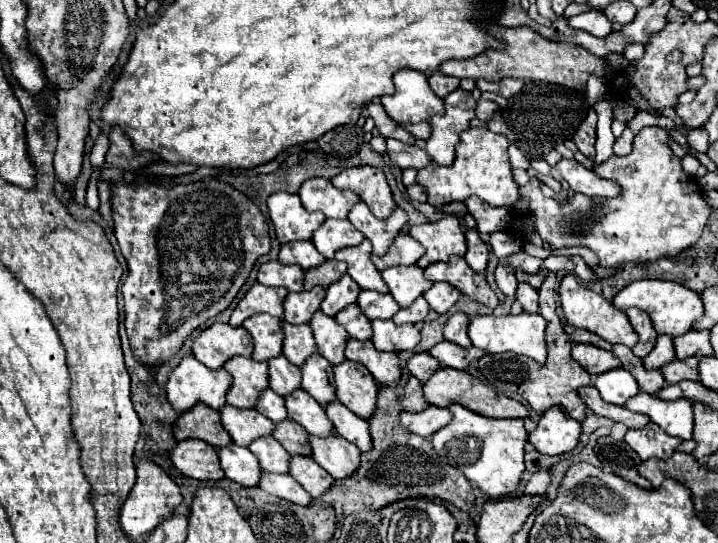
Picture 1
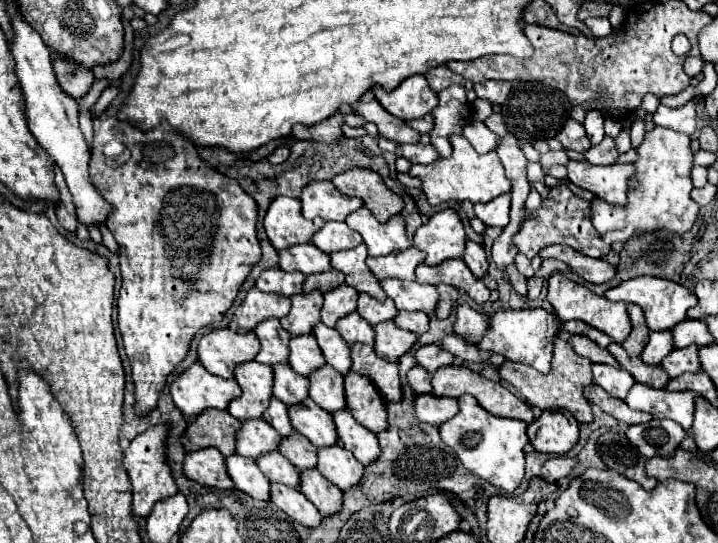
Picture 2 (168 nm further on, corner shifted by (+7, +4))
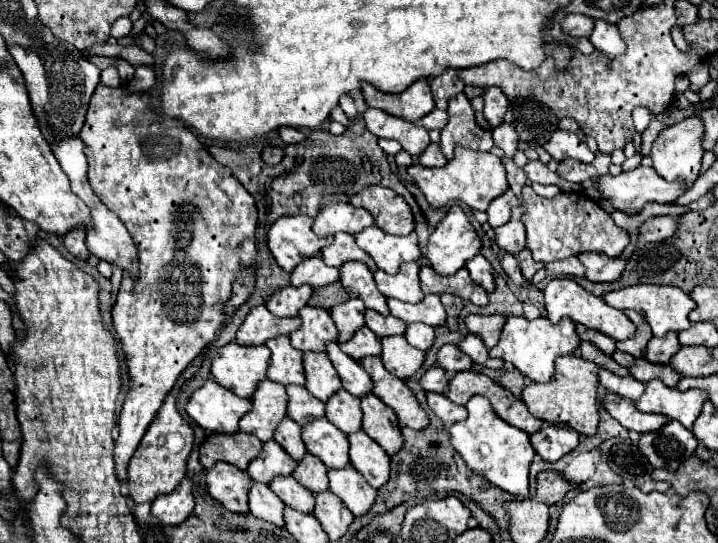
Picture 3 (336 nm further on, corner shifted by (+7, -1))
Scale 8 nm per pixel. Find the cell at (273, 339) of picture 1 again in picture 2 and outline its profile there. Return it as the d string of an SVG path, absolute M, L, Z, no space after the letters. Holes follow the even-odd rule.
M269 318L265 322L261 322L255 328L255 334L261 342L261 350L257 354L257 362L261 364L287 364L289 362L289 338L291 334L285 334L285 330L281 330L281 324L277 322L277 318Z

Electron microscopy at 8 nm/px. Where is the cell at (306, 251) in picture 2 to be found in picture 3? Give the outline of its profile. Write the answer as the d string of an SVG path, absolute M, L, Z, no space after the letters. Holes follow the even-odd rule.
M307 257L291 271L291 285L295 287L303 283L311 287L323 287L335 283L337 279L339 279L339 269L325 265L321 257Z

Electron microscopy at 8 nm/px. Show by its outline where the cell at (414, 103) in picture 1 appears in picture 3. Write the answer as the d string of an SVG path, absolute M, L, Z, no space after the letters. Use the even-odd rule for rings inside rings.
M425 79L415 81L405 93L399 95L385 95L377 91L373 85L363 83L363 95L369 107L381 109L389 115L409 119L409 121L417 121L435 109L433 95Z

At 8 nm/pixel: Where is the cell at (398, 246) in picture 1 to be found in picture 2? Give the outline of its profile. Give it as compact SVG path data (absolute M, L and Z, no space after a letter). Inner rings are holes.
M411 246L409 250L389 254L383 258L367 258L367 266L375 274L377 280L397 278L397 280L415 280L415 268L425 260L425 254Z

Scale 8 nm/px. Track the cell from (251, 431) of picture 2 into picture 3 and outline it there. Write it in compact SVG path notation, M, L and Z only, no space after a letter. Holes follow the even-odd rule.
M269 439L263 443L259 457L249 463L247 473L261 483L269 483L269 479L277 475L291 475L295 465L297 461L283 447L277 441Z

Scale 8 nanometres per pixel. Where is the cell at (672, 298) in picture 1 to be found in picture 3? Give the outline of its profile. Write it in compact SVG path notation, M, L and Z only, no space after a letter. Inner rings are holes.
M633 285L633 287L619 289L619 291L611 291L603 299L607 301L607 305L611 305L615 309L621 309L621 311L623 309L635 309L641 315L645 315L655 337L663 337L669 331L687 329L691 325L687 315L689 315L689 311L695 309L695 301L685 291L681 291L679 287L671 287L671 285Z

